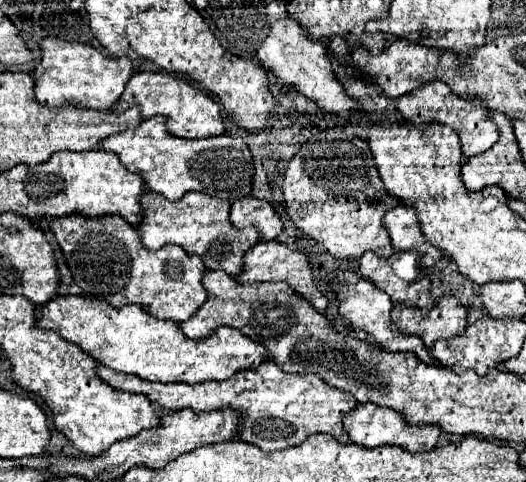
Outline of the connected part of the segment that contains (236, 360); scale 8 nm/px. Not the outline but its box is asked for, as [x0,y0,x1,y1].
[37,296,269,384]

